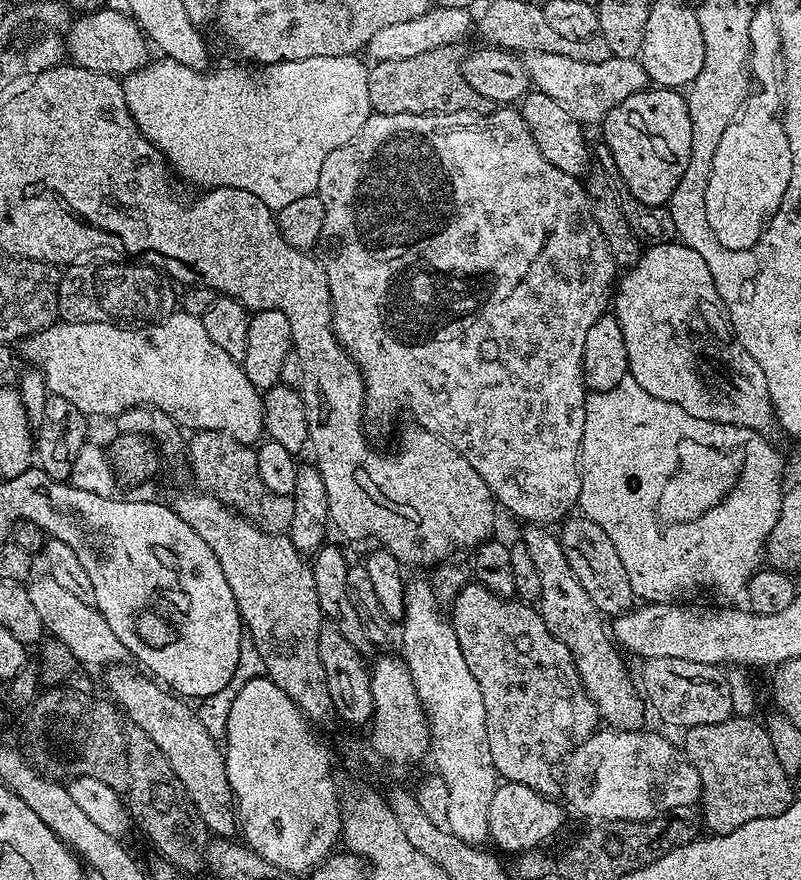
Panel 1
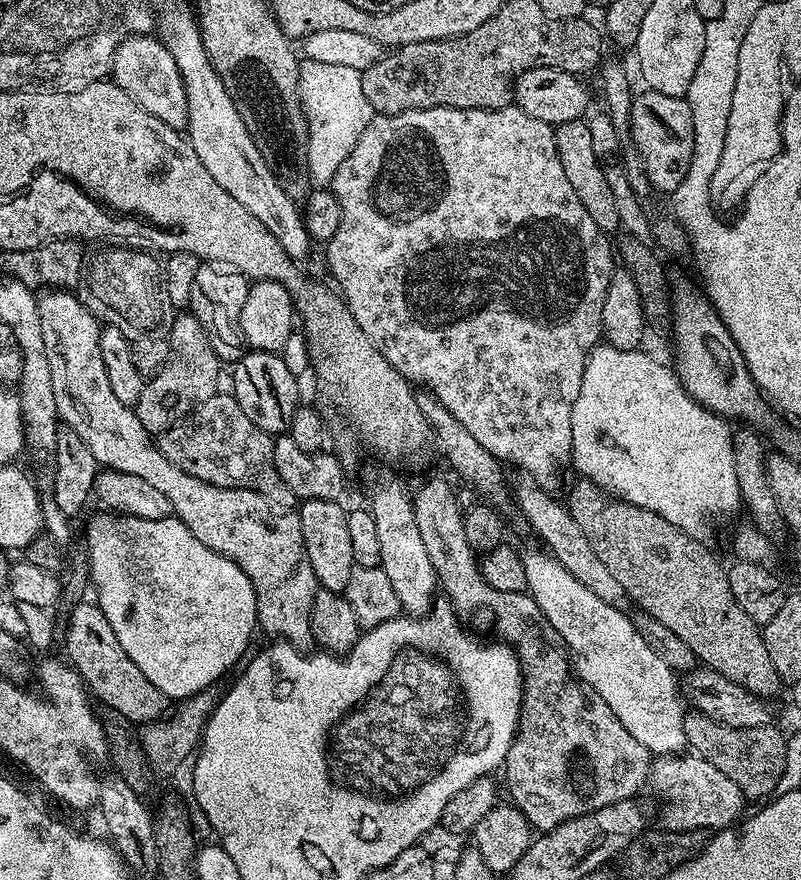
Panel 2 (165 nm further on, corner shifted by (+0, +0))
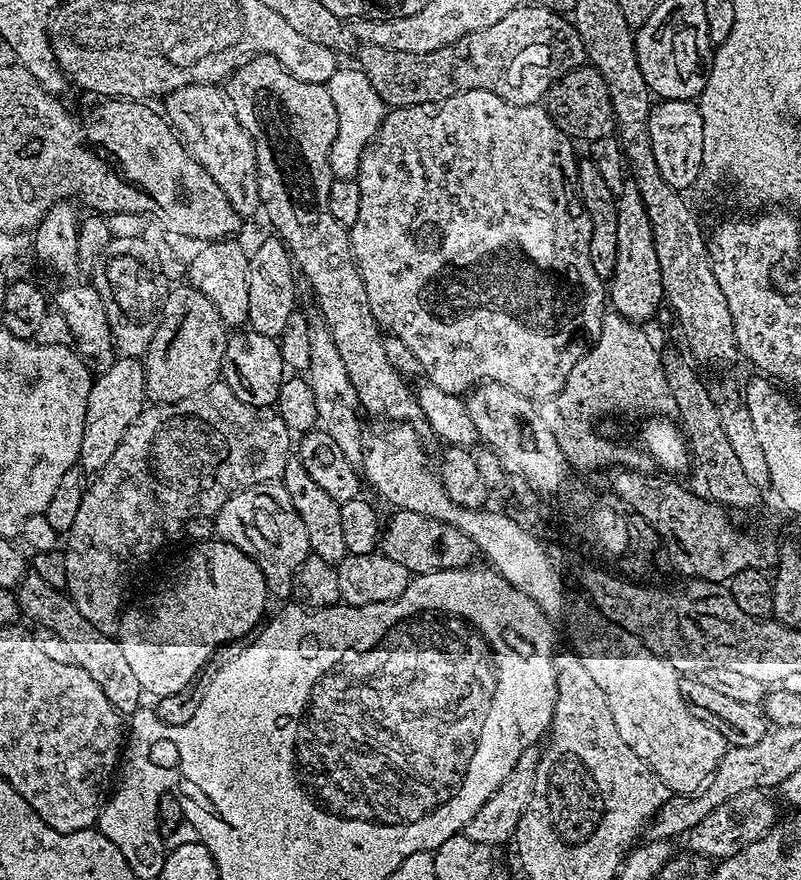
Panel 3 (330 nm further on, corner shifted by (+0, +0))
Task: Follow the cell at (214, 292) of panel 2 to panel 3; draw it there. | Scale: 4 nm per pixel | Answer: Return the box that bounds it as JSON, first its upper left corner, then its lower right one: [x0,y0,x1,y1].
[186,239,250,330]

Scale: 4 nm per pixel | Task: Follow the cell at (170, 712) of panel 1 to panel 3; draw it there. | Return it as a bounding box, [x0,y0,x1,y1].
[15,574,142,714]

